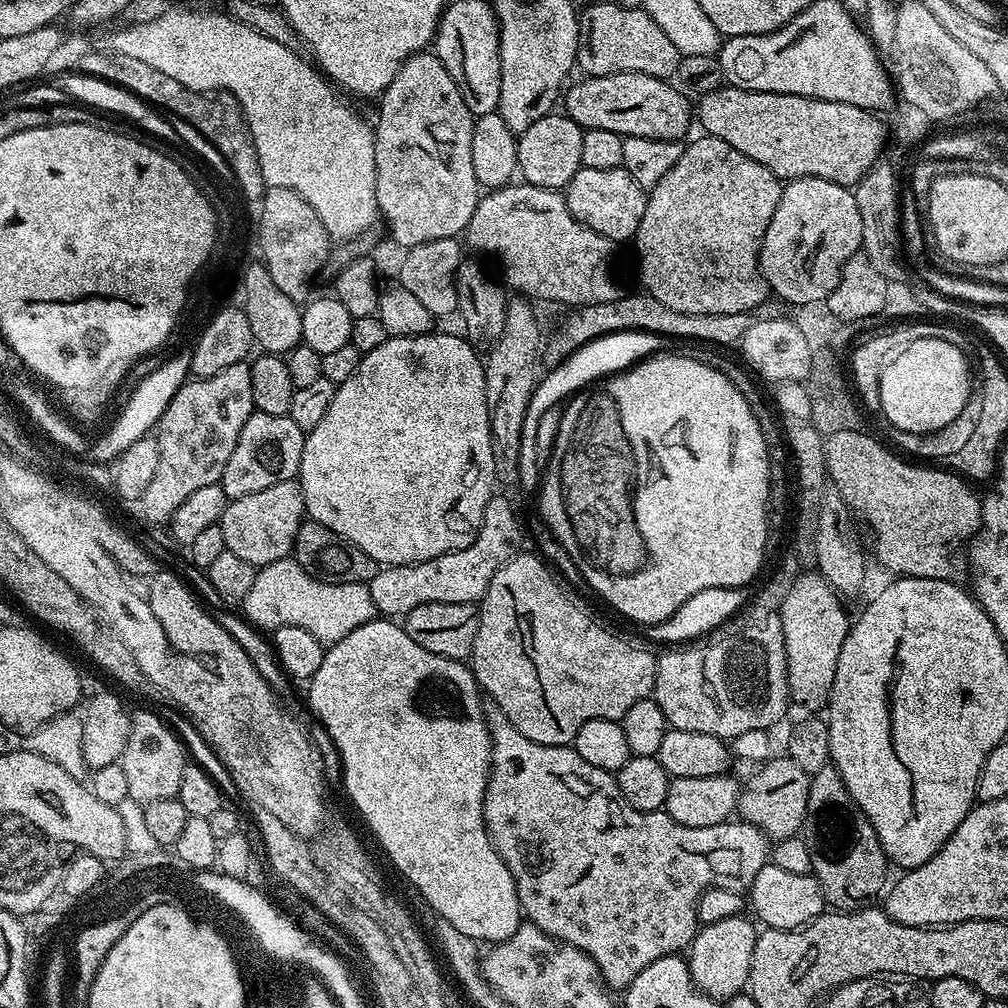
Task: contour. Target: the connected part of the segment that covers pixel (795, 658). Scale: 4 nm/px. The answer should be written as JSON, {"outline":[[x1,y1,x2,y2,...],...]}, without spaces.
{"outline":[[801,571,790,590,780,602,782,634,786,650,788,671,788,695,793,705,823,709,834,686,834,670,838,668,838,654,842,654,842,642,850,627,850,616,844,609,845,601,832,589,819,571]]}

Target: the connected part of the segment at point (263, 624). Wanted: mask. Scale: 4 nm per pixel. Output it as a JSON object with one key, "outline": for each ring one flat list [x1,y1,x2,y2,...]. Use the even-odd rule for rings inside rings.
{"outline":[[295,558,265,564,257,571,254,586,250,586,250,594,246,594,242,602,242,612,257,629,275,630,282,626,302,626,302,630,310,630,310,634,314,634,314,638,318,638,325,646,338,643,346,638,346,634,350,634,350,630,358,630,358,626,370,622,377,615,367,584,332,584,329,580,319,580,302,570]]}

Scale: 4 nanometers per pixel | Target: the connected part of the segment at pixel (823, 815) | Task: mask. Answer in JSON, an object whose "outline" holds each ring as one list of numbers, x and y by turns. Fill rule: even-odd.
{"outline":[[834,767,811,773,802,835,810,850,811,875,822,886,825,905,837,912,867,908,885,891,890,861,878,842,874,826,850,798,842,774]]}

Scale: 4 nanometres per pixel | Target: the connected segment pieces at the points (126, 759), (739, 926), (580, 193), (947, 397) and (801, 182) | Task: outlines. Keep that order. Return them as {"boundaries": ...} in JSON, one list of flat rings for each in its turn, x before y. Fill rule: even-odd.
{"boundaries":[[[152,712,131,713,130,734,126,738,126,750,120,755,119,764,126,773,128,800,140,800,144,804,158,798,176,797,182,782,182,770,186,763,180,740]],[[741,914,703,925,687,949,686,959,692,981,696,983,697,989,711,1000,727,1002,732,996,743,993,747,989,750,958,756,945,758,928,746,917,747,915]],[[582,166,576,171,574,178,570,178,562,195,575,220,613,242,631,241,635,237,642,222,642,214,646,214,648,201,645,189,640,188,638,182,634,182,634,178,630,178,630,174,622,166,610,170,590,170]],[[918,338,916,342,903,345,884,365,878,393,879,411,884,411,885,418,897,432,936,432,942,426,954,422,954,418,962,414,962,406,968,404,968,397,974,388,973,377,972,380,968,377,968,360,969,357,957,345,938,338]],[[799,176,796,180,787,181,780,189,774,218,770,218,770,226,766,226,764,241,760,247,760,275,768,283,769,289,789,305,816,306,819,300,820,303,827,301,834,286,838,286,844,263,855,252,861,251,862,242,862,215,859,214,853,189,830,182,826,178]]]}

